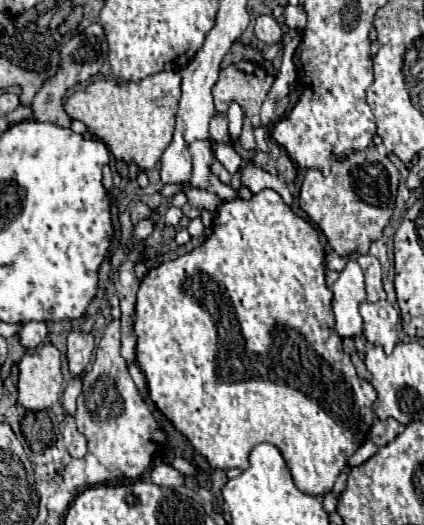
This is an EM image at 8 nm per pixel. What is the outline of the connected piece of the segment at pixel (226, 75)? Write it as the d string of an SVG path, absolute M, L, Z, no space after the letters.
M240 60L220 70L220 78L212 88L216 114L226 114L228 106L232 102L238 102L244 116L248 116L252 120L252 126L258 128L260 106L266 100L272 84L274 76L250 60Z

